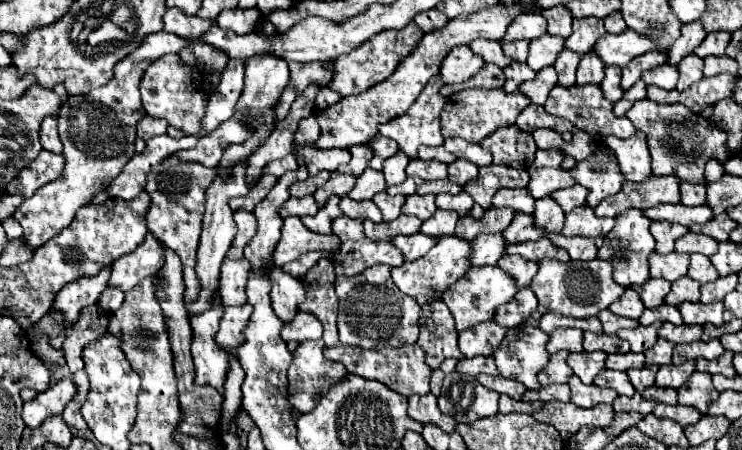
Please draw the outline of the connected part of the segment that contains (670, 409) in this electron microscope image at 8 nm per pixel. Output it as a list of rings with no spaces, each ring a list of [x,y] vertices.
[[[656,404],[654,416],[660,416],[660,418],[670,418],[674,422],[678,422],[680,426],[688,426],[688,424],[696,424],[700,420],[700,412],[692,406],[682,406],[682,404],[676,404],[676,406],[668,406],[668,404]]]

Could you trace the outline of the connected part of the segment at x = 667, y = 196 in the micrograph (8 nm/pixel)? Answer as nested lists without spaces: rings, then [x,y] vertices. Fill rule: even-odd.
[[[650,176],[644,182],[622,182],[622,190],[596,206],[596,216],[618,216],[628,208],[654,208],[658,204],[680,202],[680,180],[678,176]]]

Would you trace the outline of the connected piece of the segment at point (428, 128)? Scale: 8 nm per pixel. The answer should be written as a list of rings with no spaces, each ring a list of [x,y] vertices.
[[[434,76],[428,84],[426,84],[426,88],[422,90],[422,94],[418,96],[418,100],[410,106],[410,110],[406,112],[406,114],[402,114],[402,116],[398,116],[396,120],[392,120],[392,122],[386,122],[386,124],[382,124],[380,126],[380,134],[382,136],[386,136],[386,138],[392,138],[392,140],[396,140],[398,142],[398,148],[410,158],[410,160],[414,160],[414,158],[418,158],[418,146],[440,146],[442,142],[444,142],[444,138],[440,136],[440,110],[442,110],[442,106],[444,106],[444,96],[440,96],[440,86],[442,86],[444,82],[438,78],[438,76]]]

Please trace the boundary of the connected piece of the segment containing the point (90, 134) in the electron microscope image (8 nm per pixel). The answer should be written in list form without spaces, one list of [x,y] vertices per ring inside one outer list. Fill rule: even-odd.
[[[154,32],[144,38],[144,44],[132,52],[126,60],[120,60],[114,68],[114,76],[108,84],[92,90],[84,96],[68,96],[68,100],[58,110],[58,130],[64,144],[66,166],[60,178],[52,180],[36,196],[26,198],[14,212],[16,220],[24,228],[24,238],[32,248],[40,248],[58,232],[62,232],[80,206],[84,206],[94,194],[106,190],[106,186],[122,172],[124,164],[134,156],[136,124],[146,116],[140,100],[140,80],[146,68],[160,56],[168,52],[178,52],[184,48],[184,40],[172,36],[170,32]]]

